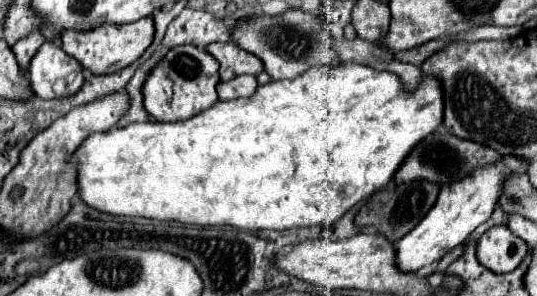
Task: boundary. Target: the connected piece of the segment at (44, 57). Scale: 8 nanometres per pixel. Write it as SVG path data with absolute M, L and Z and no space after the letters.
M45 41L29 65L31 89L41 99L55 99L57 97L53 91L55 81L75 73L77 77L71 85L71 93L75 93L83 85L81 71L83 71L83 67L71 55L67 55L57 43Z

